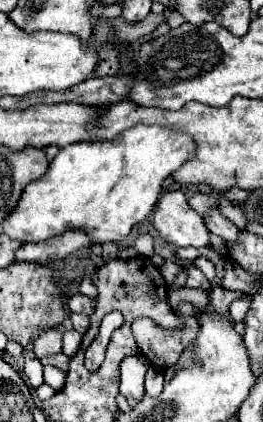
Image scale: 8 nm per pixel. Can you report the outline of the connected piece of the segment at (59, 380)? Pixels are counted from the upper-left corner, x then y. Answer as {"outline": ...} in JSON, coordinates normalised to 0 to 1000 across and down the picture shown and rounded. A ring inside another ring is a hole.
{"outline":[[[171,867],[171,910],[186,910],[202,924],[232,924],[247,910],[247,886],[209,867]]]}

